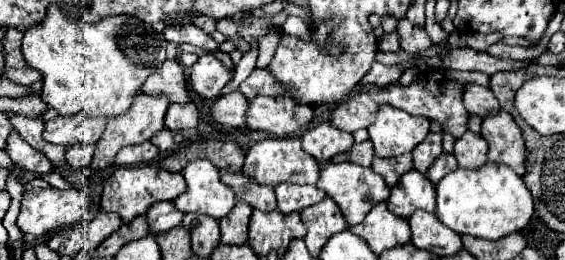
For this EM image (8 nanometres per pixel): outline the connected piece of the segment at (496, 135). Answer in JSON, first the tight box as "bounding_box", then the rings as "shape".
{"bounding_box":[482,111,528,175],"shape":[[[498,111],[494,119],[482,121],[482,137],[488,141],[488,161],[510,167],[516,175],[526,173],[528,151],[520,127],[506,111]]]}

